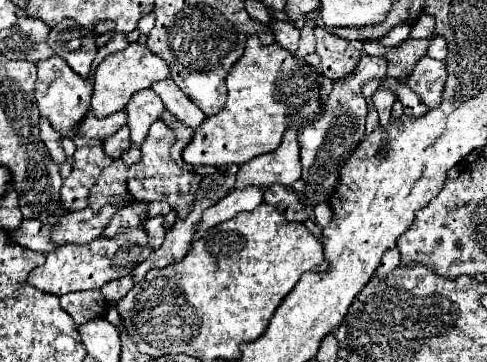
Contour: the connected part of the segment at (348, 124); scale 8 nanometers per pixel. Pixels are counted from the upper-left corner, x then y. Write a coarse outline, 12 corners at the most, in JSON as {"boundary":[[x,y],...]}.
{"boundary":[[361,56],[327,114],[299,130],[303,200],[333,188],[365,134],[361,88],[385,58]]}

